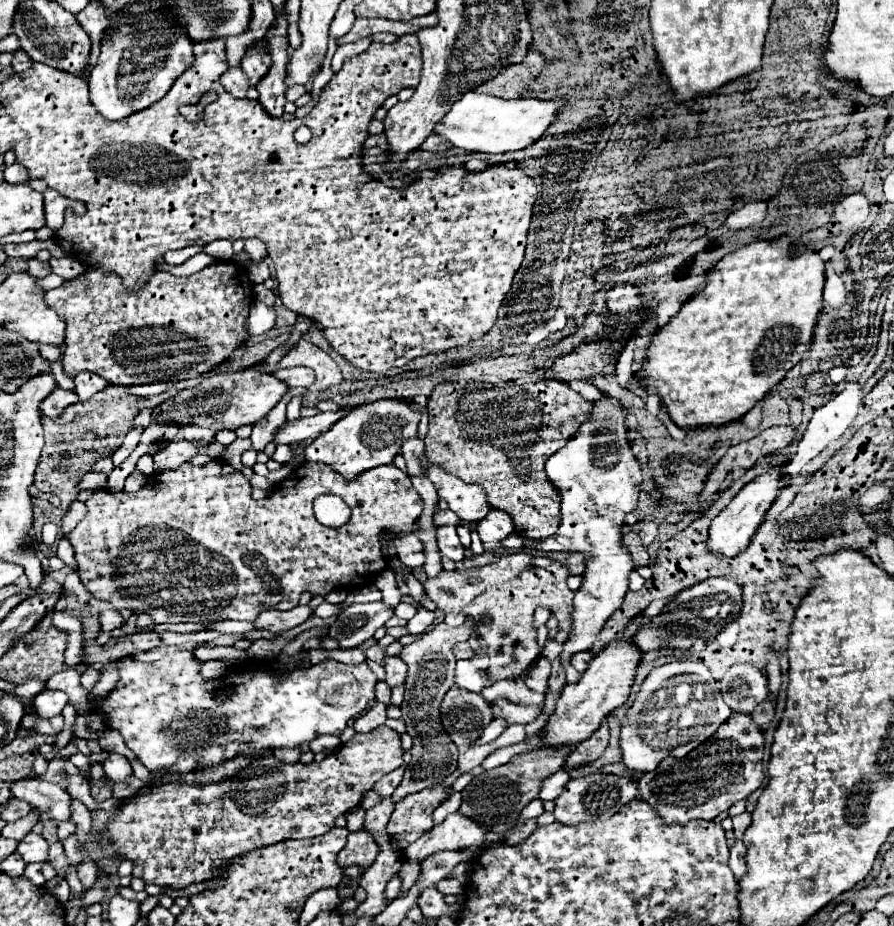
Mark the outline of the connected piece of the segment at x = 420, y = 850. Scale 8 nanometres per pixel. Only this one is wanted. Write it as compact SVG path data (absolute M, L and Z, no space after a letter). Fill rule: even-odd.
M462 813L448 815L440 825L430 829L430 833L424 833L410 849L406 849L406 861L408 863L420 863L428 855L442 851L442 849L466 849L472 845L480 845L484 841L488 827L476 823L470 817L464 817Z

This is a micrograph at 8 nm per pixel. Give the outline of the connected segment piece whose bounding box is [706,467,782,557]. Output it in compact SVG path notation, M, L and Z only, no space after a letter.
M774 467L774 469L766 471L764 475L756 477L754 481L750 481L748 485L742 487L742 491L730 501L730 505L726 509L722 509L722 513L710 525L710 537L706 543L710 553L714 553L718 557L736 557L738 553L742 553L748 547L748 543L750 543L752 535L758 531L766 511L770 509L770 505L774 503L774 499L780 493L780 487L782 487L780 473L782 473L782 467Z

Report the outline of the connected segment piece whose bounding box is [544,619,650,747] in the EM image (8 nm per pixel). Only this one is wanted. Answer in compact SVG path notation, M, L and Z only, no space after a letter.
M650 619L644 621L630 621L624 631L620 631L588 665L588 669L582 673L580 681L574 685L566 685L562 689L562 697L558 699L556 711L548 719L546 727L546 745L548 747L562 747L562 745L580 745L586 741L602 723L604 717L608 717L616 707L620 707L628 695L630 687L636 677L636 667L640 665L642 651L634 645L634 637Z

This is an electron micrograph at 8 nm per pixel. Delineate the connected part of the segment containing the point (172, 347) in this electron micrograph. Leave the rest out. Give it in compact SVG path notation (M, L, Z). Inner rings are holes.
M214 261L206 269L188 277L156 271L138 291L126 289L118 273L94 267L84 275L66 281L62 287L46 291L46 303L54 307L58 315L66 317L68 325L66 351L62 357L64 373L76 377L82 371L92 371L112 385L196 379L216 369L248 339L248 309L252 301L254 291L252 281L248 279L248 269L244 267L242 271L234 261Z

